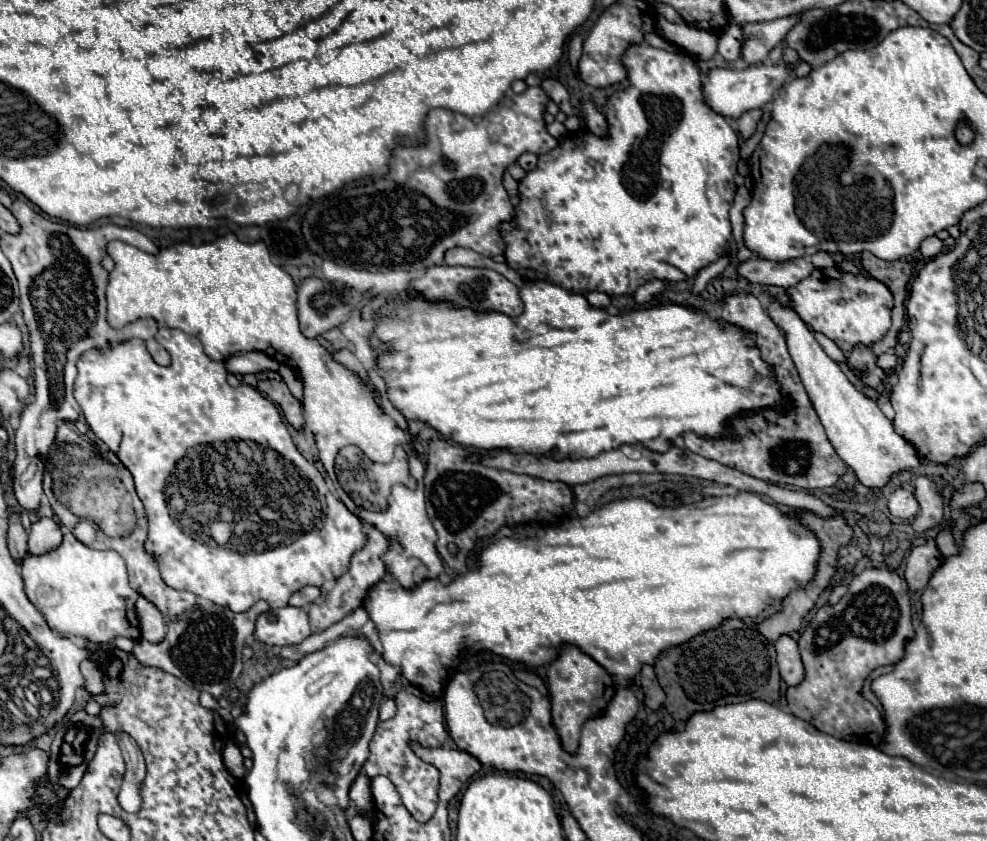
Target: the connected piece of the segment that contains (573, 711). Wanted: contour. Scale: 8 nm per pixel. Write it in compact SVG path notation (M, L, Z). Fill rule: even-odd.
M564 644L558 652L558 658L546 666L546 678L548 678L548 690L550 690L550 702L552 702L552 720L560 734L562 746L568 752L576 752L580 728L586 718L598 714L598 710L604 710L608 702L614 696L614 678L600 666L596 660L592 660L588 654L580 652L574 644Z

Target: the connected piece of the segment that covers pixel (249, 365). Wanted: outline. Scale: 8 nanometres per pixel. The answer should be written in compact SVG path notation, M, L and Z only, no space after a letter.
M246 352L240 356L230 356L226 360L226 370L232 374L256 374L262 370L278 370L278 362L264 352Z

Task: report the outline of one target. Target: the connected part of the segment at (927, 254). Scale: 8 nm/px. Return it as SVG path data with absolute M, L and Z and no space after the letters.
M930 236L928 240L924 240L922 244L920 244L920 252L922 252L922 256L924 258L934 258L934 256L938 256L940 254L940 250L942 250L942 240L940 238L936 238L936 236Z

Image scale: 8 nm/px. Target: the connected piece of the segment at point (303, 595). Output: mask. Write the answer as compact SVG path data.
M306 586L306 588L298 590L298 592L290 598L290 606L302 608L302 606L314 602L316 598L320 598L320 588L316 588L316 586Z

